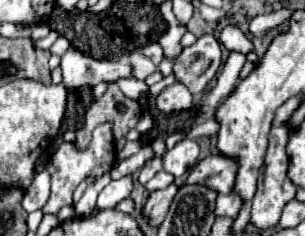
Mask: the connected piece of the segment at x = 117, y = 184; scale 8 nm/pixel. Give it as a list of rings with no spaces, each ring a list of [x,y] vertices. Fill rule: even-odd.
[[[125,175],[121,179],[115,179],[111,181],[101,193],[99,193],[99,199],[97,199],[97,207],[99,209],[111,209],[115,207],[119,201],[127,199],[133,191],[133,175]]]

